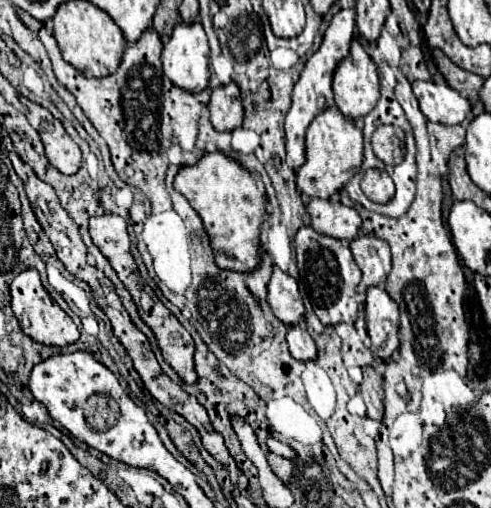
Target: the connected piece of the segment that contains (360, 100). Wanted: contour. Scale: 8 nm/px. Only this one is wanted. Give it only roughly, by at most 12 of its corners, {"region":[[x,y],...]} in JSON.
{"region":[[357,39],[335,71],[333,93],[349,121],[381,97],[377,67]]}

